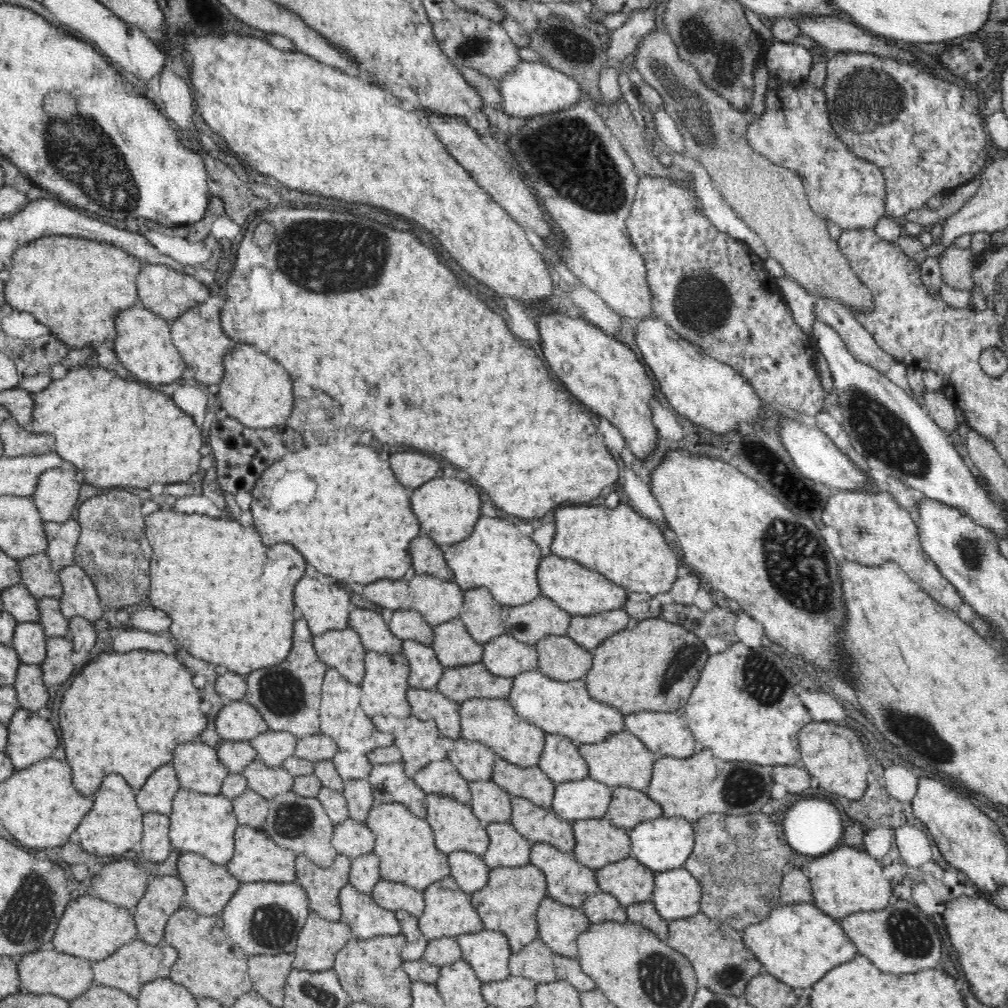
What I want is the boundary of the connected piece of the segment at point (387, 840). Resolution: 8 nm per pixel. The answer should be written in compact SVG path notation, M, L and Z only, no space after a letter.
M375 803L365 824L372 829L376 842L374 854L378 857L380 876L394 882L401 882L423 891L428 886L450 876L448 855L434 844L434 831L425 818L416 816L406 805L400 803Z

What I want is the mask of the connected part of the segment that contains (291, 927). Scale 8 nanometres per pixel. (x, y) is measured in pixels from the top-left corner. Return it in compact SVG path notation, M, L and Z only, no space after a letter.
M296 881L286 884L244 882L239 883L238 890L226 902L220 916L232 945L250 958L294 953L297 950L298 934L304 928L310 911L308 895L304 887Z

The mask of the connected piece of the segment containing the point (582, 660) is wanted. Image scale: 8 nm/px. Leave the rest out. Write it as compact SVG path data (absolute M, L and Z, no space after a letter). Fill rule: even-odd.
M550 635L535 644L538 669L554 680L568 682L585 678L592 666L592 653L568 635Z

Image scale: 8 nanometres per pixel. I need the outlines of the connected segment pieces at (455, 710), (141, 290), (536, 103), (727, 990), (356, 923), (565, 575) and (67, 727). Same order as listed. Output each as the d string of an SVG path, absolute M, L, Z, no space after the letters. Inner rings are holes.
M408 688L408 702L411 714L420 720L434 720L442 737L460 739L462 727L460 727L460 704L438 690L422 690Z
M161 264L143 265L141 274L136 276L136 287L138 287L138 304L169 322L184 314L192 305L212 300L207 287L196 281L191 272L177 272Z
M521 60L513 71L506 73L497 81L501 94L499 108L509 116L523 119L557 113L585 98L581 86L573 78L545 62Z
M702 912L688 918L668 921L666 942L691 962L697 984L716 994L741 998L746 986L755 977L764 973L763 965L745 946L741 931L711 920Z
M346 884L340 894L342 921L350 926L353 938L370 939L401 934L400 921L394 911L386 910L372 898L372 894L357 891Z
M554 554L543 557L538 564L538 587L541 595L550 598L559 608L571 615L592 616L608 610L625 609L627 590L614 584L598 571L577 563L572 559Z
M101 652L73 677L71 686L63 694L59 725L65 760L71 768L73 785L80 794L94 796L100 782L112 772L122 775L135 791L140 790L154 770L172 763L172 754L164 752L193 742L206 728L208 719L200 710L201 692L192 684L192 674L188 674L178 660L162 652ZM148 670L152 670L152 676ZM136 678L148 680L148 684L152 682L152 710L124 710L126 702L122 700L122 690L130 692L128 688ZM180 694L188 694L190 708L180 708ZM164 696L176 698L174 708L170 708L170 702L166 704L166 700L156 700Z

